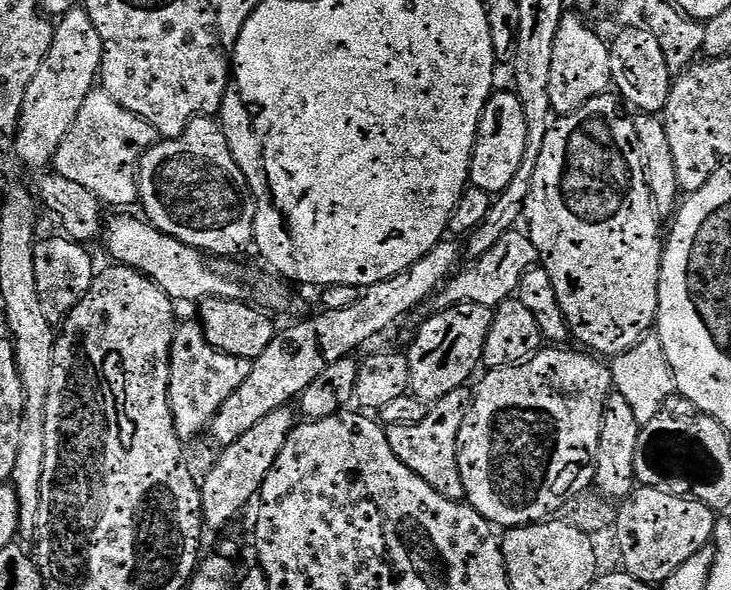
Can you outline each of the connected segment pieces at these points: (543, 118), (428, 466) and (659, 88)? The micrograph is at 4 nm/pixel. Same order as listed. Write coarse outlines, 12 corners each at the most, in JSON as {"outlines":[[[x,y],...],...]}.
{"outlines":[[[548,46],[518,48],[510,72],[528,145],[508,189],[467,237],[485,256],[525,215],[554,116]],[[466,404],[387,429],[399,460],[447,500],[465,499],[456,453]],[[643,26],[611,41],[615,91],[640,114],[668,105],[674,74]]]}

